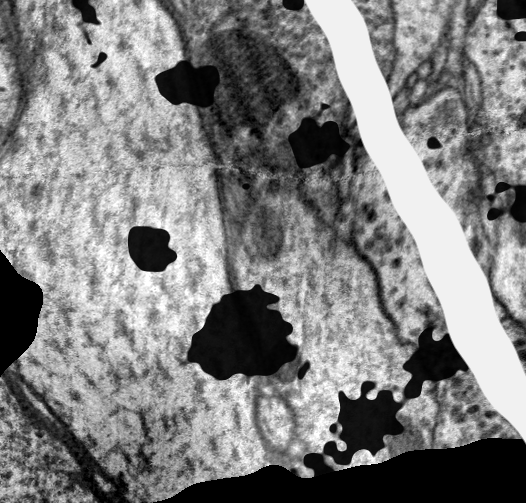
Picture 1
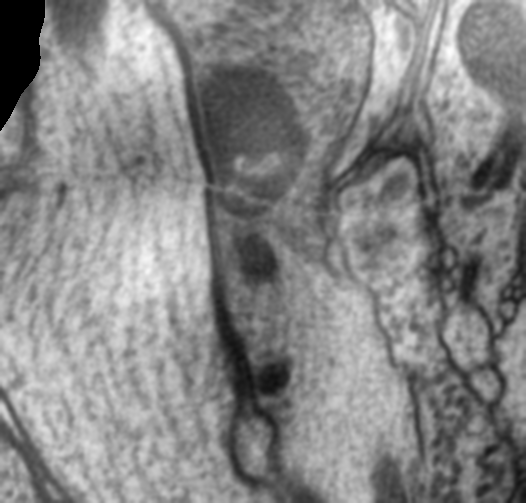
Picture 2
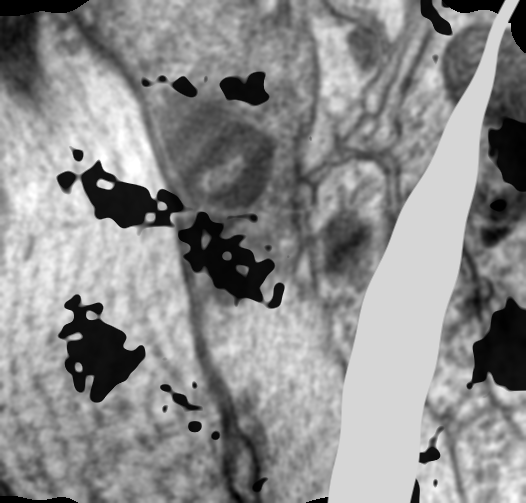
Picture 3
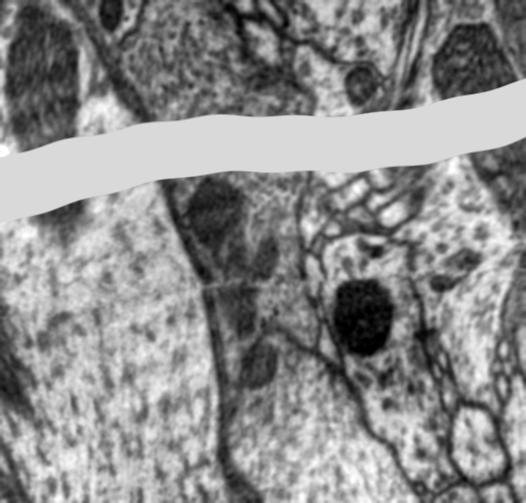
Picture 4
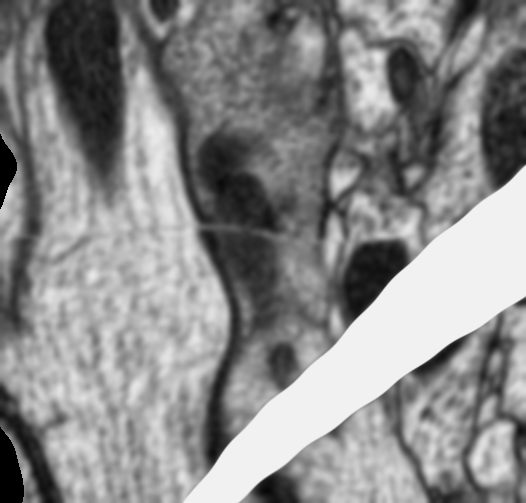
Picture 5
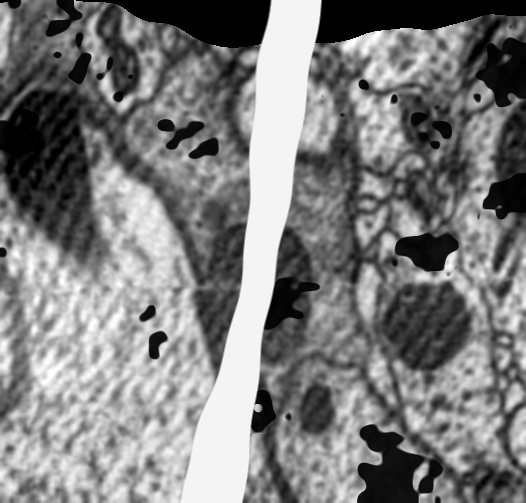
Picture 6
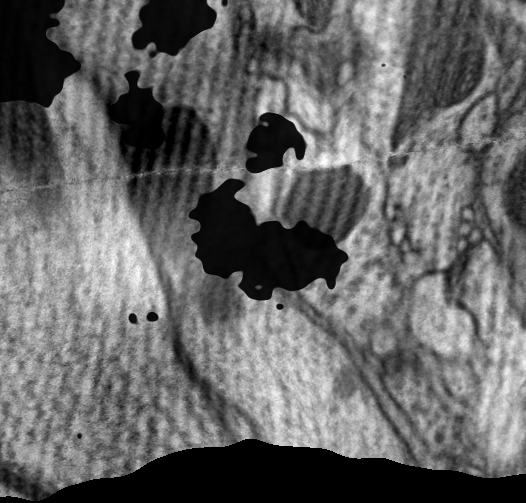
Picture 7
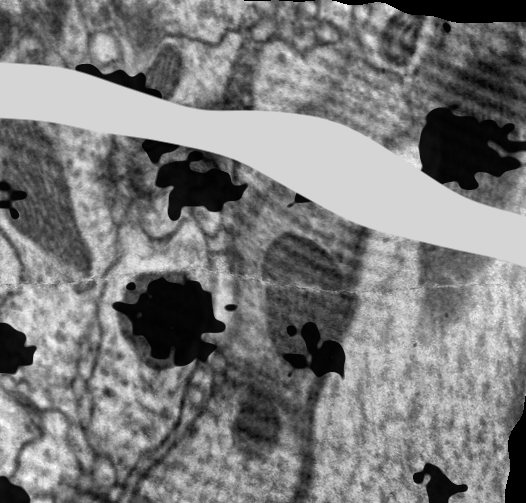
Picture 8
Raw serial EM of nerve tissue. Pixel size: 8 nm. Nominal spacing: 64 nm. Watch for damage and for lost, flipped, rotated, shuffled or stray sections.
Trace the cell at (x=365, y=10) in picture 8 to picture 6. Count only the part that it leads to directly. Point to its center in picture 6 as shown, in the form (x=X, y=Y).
(x=169, y=37)

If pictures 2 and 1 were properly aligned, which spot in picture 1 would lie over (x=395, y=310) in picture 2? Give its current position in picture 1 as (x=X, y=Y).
(x=397, y=292)

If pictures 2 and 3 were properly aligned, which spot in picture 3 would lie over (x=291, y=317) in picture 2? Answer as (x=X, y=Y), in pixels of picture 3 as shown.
(x=257, y=338)

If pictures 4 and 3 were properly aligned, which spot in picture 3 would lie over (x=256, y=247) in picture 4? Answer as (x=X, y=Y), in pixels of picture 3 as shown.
(x=236, y=176)

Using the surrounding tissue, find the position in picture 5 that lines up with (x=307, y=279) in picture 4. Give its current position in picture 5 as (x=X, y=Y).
(x=327, y=240)

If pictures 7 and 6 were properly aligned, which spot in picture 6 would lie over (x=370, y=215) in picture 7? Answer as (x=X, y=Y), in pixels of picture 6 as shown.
(x=476, y=338)

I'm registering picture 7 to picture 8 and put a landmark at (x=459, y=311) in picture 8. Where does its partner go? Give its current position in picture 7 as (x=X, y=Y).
(x=31, y=219)

